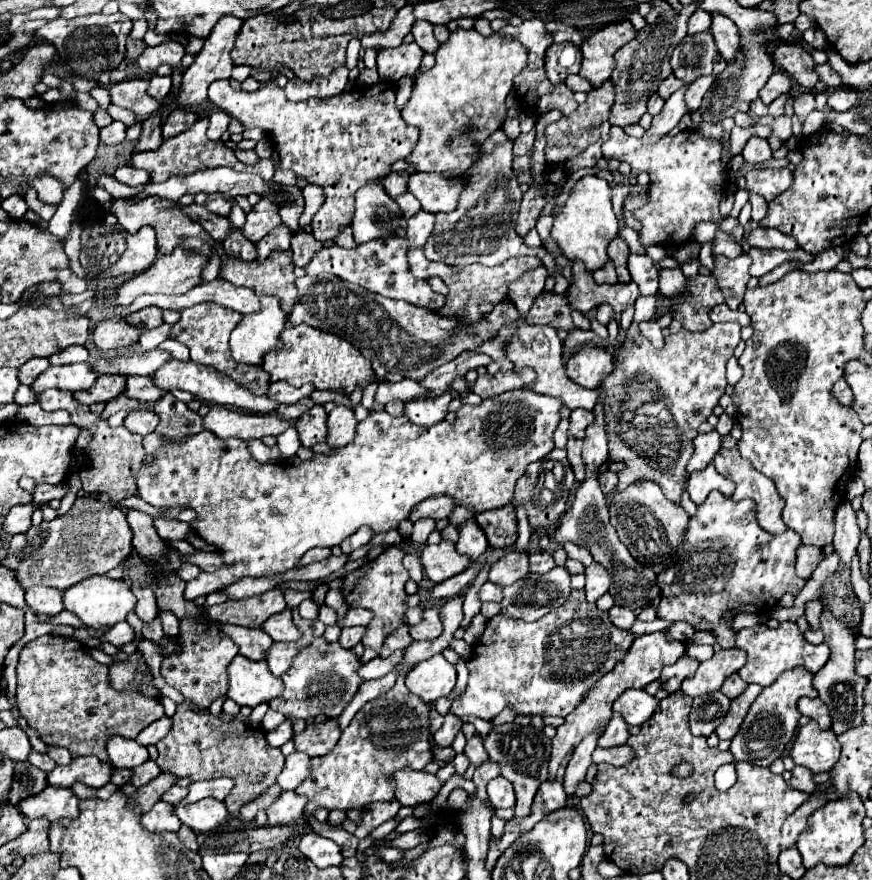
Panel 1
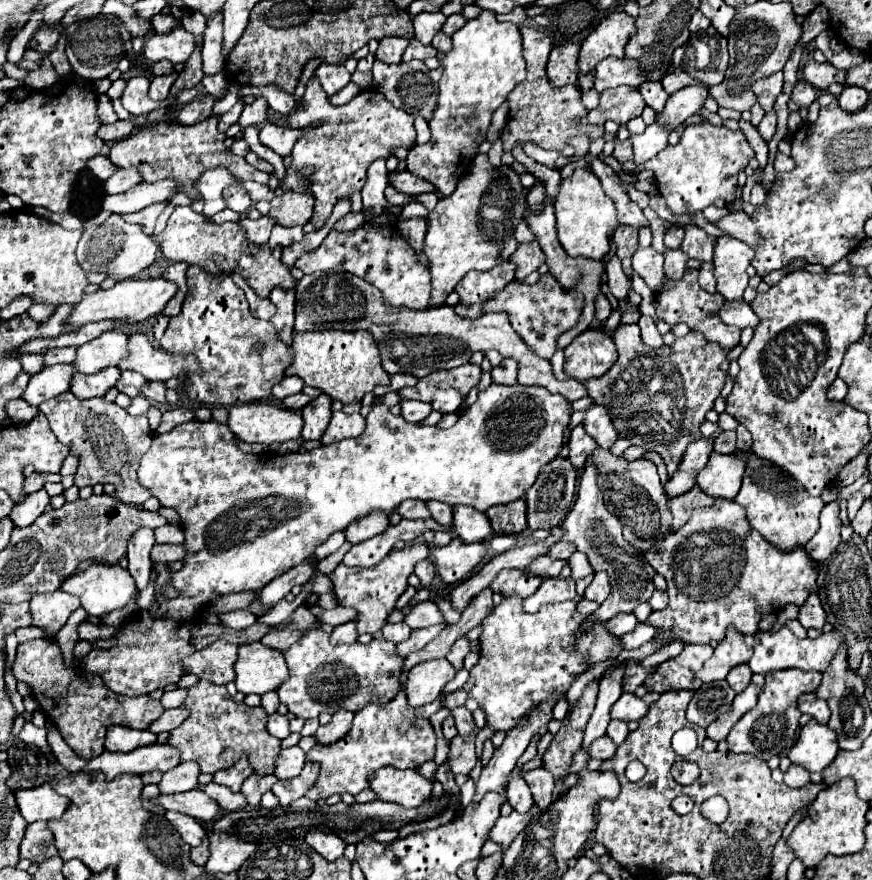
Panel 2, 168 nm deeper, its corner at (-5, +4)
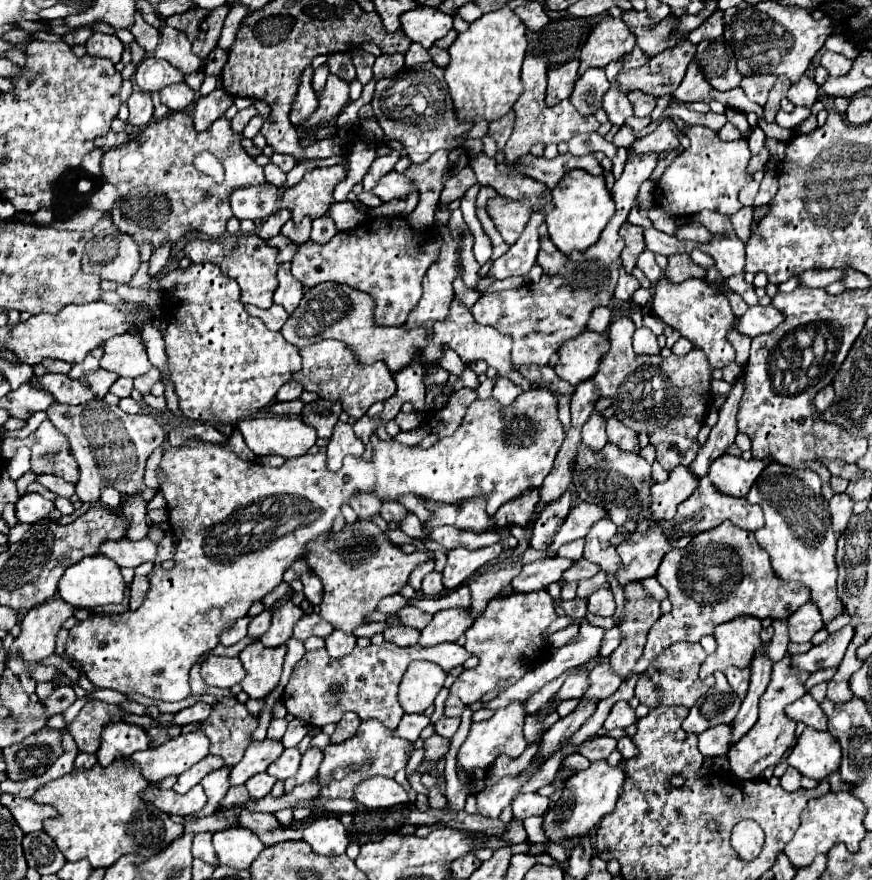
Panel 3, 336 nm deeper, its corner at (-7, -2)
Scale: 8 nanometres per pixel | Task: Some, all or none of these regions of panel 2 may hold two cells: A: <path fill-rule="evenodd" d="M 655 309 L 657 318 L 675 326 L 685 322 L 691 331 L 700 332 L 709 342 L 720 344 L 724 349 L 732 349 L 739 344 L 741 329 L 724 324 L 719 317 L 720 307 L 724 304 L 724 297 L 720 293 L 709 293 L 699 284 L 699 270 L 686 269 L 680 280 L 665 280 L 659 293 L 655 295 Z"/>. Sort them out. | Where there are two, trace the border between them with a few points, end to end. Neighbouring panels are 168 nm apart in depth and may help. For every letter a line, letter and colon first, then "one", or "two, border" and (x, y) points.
A: one

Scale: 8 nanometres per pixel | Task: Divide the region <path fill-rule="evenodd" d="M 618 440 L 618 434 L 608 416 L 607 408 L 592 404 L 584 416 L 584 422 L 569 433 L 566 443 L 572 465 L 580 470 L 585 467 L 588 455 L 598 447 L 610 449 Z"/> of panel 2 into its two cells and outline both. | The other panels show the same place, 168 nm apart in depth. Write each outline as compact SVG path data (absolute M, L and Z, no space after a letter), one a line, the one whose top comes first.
M592 404L586 410L582 426L600 448L610 449L618 440L616 429L608 416L607 408L604 406Z
M582 423L569 433L566 445L571 463L577 470L585 467L588 455L595 453L598 448L594 438L584 431Z

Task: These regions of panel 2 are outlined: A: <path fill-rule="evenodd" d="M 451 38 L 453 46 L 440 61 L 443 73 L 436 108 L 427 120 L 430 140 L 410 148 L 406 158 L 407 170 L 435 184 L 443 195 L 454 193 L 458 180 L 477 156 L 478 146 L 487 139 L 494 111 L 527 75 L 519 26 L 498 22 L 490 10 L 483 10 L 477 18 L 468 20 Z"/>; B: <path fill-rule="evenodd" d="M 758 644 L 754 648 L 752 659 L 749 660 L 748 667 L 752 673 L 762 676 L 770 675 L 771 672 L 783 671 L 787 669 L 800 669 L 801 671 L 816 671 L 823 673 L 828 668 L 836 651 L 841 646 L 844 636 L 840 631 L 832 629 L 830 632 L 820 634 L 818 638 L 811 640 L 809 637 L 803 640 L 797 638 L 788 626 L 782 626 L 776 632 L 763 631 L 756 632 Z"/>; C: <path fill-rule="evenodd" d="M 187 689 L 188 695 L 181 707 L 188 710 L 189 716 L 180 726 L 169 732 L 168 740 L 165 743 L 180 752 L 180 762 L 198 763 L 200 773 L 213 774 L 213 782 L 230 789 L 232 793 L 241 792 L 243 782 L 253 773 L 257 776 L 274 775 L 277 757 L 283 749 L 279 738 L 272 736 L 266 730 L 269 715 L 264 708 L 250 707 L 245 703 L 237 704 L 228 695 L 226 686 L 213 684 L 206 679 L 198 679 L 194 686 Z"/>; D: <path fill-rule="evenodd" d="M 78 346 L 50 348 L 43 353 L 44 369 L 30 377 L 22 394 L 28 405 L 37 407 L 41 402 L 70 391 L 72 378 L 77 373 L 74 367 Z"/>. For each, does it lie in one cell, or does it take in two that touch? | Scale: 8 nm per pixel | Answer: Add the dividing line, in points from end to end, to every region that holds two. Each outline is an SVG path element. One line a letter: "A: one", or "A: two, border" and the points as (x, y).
A: one
B: one
C: two, border (253, 772), (243, 756), (234, 765), (220, 769), (213, 774)
D: two, border (72, 364), (61, 362), (45, 366)

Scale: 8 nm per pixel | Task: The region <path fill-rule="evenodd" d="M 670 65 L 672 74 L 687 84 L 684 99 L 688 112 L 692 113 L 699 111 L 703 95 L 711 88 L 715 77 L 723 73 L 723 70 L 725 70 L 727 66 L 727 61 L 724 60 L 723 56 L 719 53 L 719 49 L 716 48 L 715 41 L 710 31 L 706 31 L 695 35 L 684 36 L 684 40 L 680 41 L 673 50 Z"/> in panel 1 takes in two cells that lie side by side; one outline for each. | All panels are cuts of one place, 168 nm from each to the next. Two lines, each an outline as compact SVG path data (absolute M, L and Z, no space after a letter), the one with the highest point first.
M710 31L686 35L674 48L670 65L672 74L686 84L701 76L719 76L727 66Z
M701 76L699 79L687 84L686 92L684 92L684 99L689 113L699 111L703 95L711 88L714 81L714 76Z

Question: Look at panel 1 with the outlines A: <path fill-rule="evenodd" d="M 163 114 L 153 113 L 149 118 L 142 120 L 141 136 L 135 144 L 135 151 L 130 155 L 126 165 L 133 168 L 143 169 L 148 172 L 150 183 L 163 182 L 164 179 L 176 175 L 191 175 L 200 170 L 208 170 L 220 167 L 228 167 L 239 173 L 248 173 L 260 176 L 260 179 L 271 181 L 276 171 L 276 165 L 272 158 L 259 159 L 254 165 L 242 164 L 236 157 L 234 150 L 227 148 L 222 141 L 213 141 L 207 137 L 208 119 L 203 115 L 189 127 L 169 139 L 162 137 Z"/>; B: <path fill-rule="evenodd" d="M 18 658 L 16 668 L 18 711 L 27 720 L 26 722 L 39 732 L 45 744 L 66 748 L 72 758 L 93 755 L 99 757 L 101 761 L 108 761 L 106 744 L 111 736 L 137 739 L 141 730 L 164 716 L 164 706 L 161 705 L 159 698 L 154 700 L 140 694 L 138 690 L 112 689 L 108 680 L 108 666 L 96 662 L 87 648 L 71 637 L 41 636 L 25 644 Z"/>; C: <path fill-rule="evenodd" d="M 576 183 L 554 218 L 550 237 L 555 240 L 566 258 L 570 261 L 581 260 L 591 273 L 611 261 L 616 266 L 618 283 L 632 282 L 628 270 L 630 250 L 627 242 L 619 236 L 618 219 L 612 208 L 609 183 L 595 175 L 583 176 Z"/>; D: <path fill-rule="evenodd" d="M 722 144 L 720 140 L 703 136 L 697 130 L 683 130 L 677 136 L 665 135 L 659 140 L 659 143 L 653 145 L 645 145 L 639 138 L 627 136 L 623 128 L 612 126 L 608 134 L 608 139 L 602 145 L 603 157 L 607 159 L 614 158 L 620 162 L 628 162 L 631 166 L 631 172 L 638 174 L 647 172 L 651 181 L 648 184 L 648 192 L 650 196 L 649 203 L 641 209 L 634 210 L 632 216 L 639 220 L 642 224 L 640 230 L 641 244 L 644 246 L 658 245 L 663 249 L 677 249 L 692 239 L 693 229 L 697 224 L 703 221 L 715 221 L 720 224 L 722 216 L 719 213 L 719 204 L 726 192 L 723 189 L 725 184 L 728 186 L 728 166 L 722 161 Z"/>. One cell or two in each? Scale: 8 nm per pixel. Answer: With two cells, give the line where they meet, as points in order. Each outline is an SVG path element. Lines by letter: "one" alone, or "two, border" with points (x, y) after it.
A: two, border (164, 139), (155, 149), (135, 151)
B: one
C: two, border (618, 235), (606, 247), (606, 254), (610, 260)
D: one

